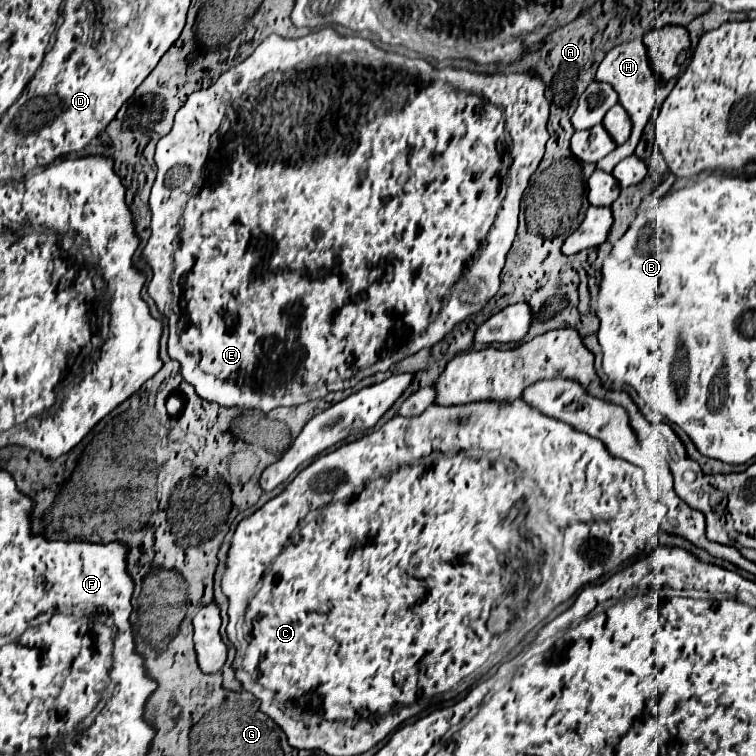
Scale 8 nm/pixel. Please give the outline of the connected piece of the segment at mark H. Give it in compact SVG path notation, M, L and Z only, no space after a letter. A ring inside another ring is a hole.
M635 39L635 41L629 41L629 43L621 43L617 45L615 49L611 49L605 59L601 61L599 69L597 69L597 81L605 81L609 85L613 85L613 89L617 91L618 102L623 106L623 109L627 112L627 115L631 117L631 123L633 123L633 129L631 129L631 137L629 141L625 141L623 145L615 147L609 155L605 155L599 163L597 163L597 169L605 171L605 173L611 173L613 167L633 155L637 143L639 143L639 137L641 137L641 131L647 123L647 119L650 118L657 101L657 89L661 87L661 81L659 77L653 73L651 69L651 63L649 63L649 55L647 55L647 49L643 45L641 39Z

